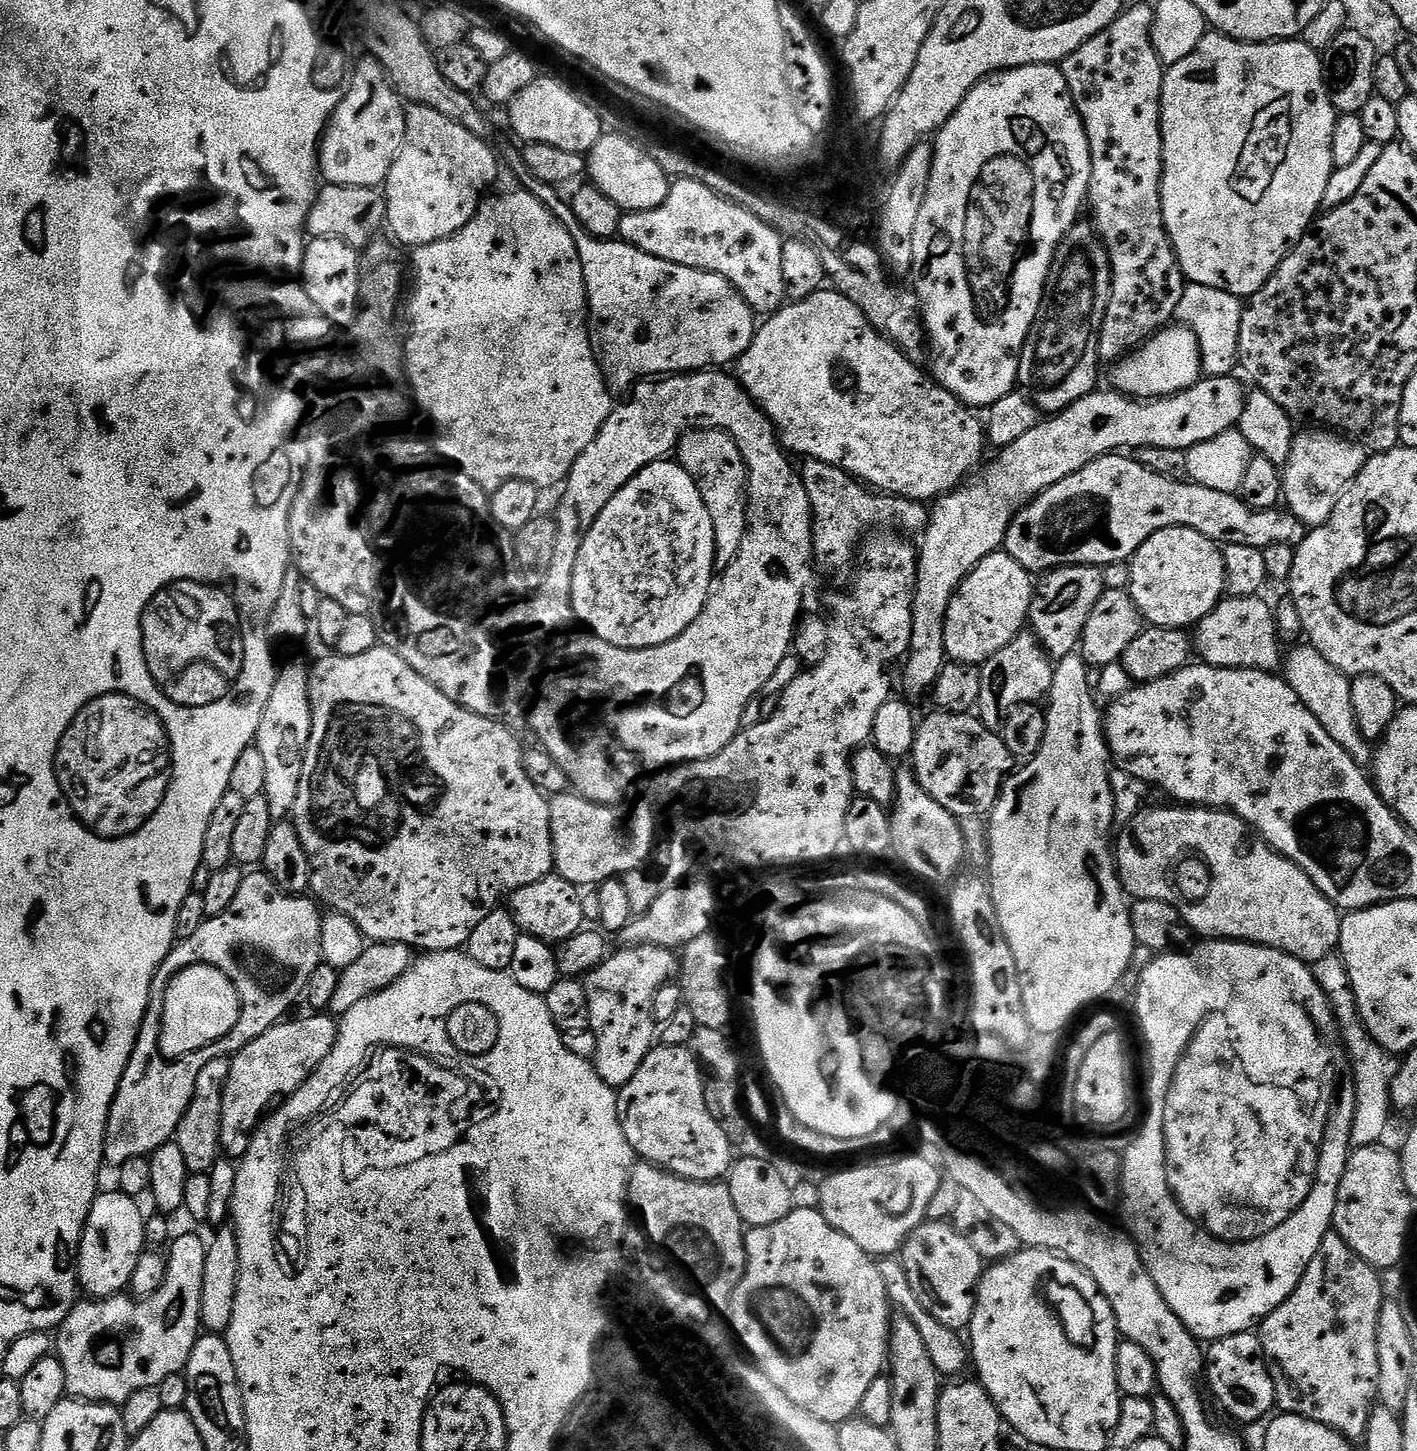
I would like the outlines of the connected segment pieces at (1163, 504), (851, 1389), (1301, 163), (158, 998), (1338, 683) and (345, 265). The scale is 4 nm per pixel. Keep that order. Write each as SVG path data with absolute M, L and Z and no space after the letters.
M1109 454L1099 456L1094 462L1082 466L1078 474L1062 478L1062 482L1050 486L1042 495L1034 497L1025 508L1021 508L1006 530L1003 551L1033 574L1043 574L1051 572L1053 568L1075 564L1103 566L1119 560L1131 561L1142 542L1146 542L1163 528L1193 528L1198 530L1198 534L1221 546L1233 544L1262 549L1275 544L1285 544L1296 549L1310 531L1309 525L1303 524L1287 507L1257 510L1241 500L1239 495L1210 490L1207 486L1198 486L1184 480L1171 480L1148 469L1131 455Z
M793 1207L782 1222L770 1222L770 1226L758 1226L748 1228L744 1245L746 1246L746 1270L738 1282L738 1286L732 1295L732 1301L728 1307L728 1326L733 1337L740 1339L742 1347L748 1351L750 1359L756 1363L756 1368L769 1380L771 1387L781 1392L794 1406L798 1406L804 1412L808 1412L816 1420L821 1420L833 1426L839 1426L853 1419L859 1413L862 1406L862 1398L866 1390L870 1390L870 1382L874 1382L885 1371L888 1363L888 1330L890 1327L890 1305L886 1286L882 1282L882 1274L878 1274L878 1263L873 1257L867 1256L854 1242L854 1238L846 1238L842 1230L834 1230L830 1222L815 1207Z
M1215 30L1198 42L1194 54L1182 58L1182 62L1171 65L1165 71L1162 98L1160 99L1160 133L1164 151L1164 169L1160 183L1162 214L1168 231L1168 240L1176 253L1176 261L1184 273L1185 281L1210 286L1214 290L1226 290L1247 298L1258 294L1266 282L1278 270L1278 266L1288 257L1299 240L1312 227L1321 211L1322 194L1326 194L1326 182L1332 173L1332 139L1338 113L1328 97L1328 85L1324 82L1324 61L1321 53L1306 46L1303 39L1269 40L1263 44L1250 44L1246 40L1234 40Z
M252 870L245 875L238 895L234 897L234 902L230 902L227 910L222 910L222 914L217 916L208 917L202 926L198 926L197 932L191 938L181 940L173 947L172 953L156 971L156 977L152 983L152 997L148 1000L148 1013L162 1014L166 1020L168 998L162 998L162 994L170 994L170 990L162 990L164 984L174 984L180 974L186 974L186 972L178 972L178 966L200 960L204 968L210 968L222 974L234 988L236 1006L238 1006L236 1020L224 1034L220 1034L216 1040L208 1042L200 1050L184 1056L184 1060L160 1058L156 1052L158 1026L152 1020L144 1020L144 1025L140 1028L140 1037L136 1039L136 1049L132 1051L132 1057L126 1066L124 1077L118 1086L108 1115L108 1133L104 1139L105 1165L119 1166L130 1162L130 1158L149 1157L154 1150L158 1150L158 1146L169 1143L175 1137L178 1122L182 1122L182 1114L186 1114L186 1106L190 1106L190 1098L194 1098L194 1086L198 1082L198 1076L202 1074L202 1068L208 1062L214 1062L214 1058L235 1056L250 1042L254 1042L254 1038L266 1034L266 1030L281 1023L291 1013L288 1011L295 1006L296 999L304 996L304 988L310 982L310 974L314 974L314 970L318 970L318 966L322 963L321 921L321 909L307 895L286 894L268 877L267 872Z
M1307 642L1297 643L1289 652L1292 653L1289 656L1287 653L1282 660L1282 675L1290 690L1294 690L1298 698L1302 698L1302 706L1306 706L1306 710L1310 710L1314 718L1318 718L1322 730L1326 730L1326 734L1330 734L1330 738L1334 738L1334 742L1338 742L1338 746L1342 746L1342 750L1346 750L1346 754L1354 758L1354 762L1361 766L1371 765L1374 748L1362 734L1354 718L1354 705L1350 699L1350 677L1338 670L1338 666L1330 666L1330 662L1326 662L1326 658L1322 658L1322 654L1318 654L1318 650Z
M311 239L305 245L300 282L304 285L313 306L328 319L329 324L337 329L346 330L349 328L354 322L357 310L360 309L358 302L359 269L357 249L347 246L342 239Z

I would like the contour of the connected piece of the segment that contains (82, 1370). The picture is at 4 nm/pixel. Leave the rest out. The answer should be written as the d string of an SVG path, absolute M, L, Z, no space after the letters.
M188 1232L171 1241L172 1253L167 1253L168 1277L153 1294L133 1298L117 1294L103 1298L84 1298L72 1305L67 1318L60 1323L54 1336L54 1352L66 1370L66 1393L78 1400L94 1400L123 1406L138 1390L160 1388L171 1376L185 1371L196 1341L202 1335L200 1299L202 1298L202 1270L206 1266L205 1237Z

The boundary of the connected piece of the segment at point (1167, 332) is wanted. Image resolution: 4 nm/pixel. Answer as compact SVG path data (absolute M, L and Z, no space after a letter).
M1165 326L1148 337L1139 348L1111 365L1112 384L1115 391L1133 398L1163 398L1194 386L1201 379L1200 347L1191 328Z

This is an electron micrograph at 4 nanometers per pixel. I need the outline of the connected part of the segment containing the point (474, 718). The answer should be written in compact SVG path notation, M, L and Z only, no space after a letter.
M377 646L366 650L366 654L331 655L318 661L316 669L313 667L310 672L312 729L310 742L304 748L298 802L294 802L290 817L298 830L298 838L302 838L302 850L306 850L310 862L308 887L311 895L325 909L352 920L365 941L378 944L402 942L409 944L413 950L424 952L463 949L470 934L474 934L474 926L478 926L486 914L501 907L515 892L522 890L522 886L530 886L530 882L538 882L543 876L553 875L549 797L544 797L539 786L532 781L532 776L524 765L520 740L506 725L499 724L499 719L491 716L474 714L446 698L438 686L426 682L426 678L422 678L422 674L410 666L410 662L398 658L394 650Z

